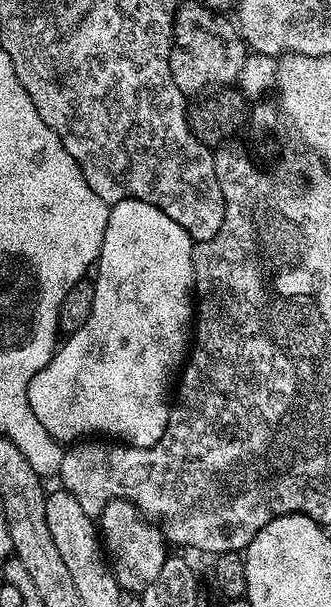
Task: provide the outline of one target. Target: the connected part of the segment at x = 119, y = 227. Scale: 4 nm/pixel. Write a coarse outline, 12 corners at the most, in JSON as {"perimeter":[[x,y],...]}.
{"perimeter":[[110,206],[92,315],[28,383],[59,443],[164,435],[190,236]]}

